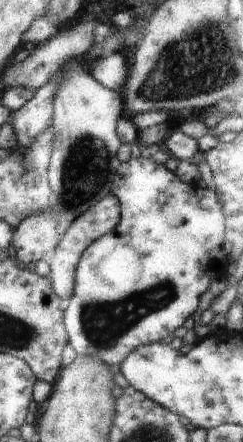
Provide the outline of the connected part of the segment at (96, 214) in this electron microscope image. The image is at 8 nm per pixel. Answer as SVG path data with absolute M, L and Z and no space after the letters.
M112 194L107 195L92 205L90 209L84 211L70 223L68 229L62 234L60 243L54 251L54 257L50 266L49 278L52 282L54 293L59 299L69 300L72 297L75 281L75 269L84 253L84 250L96 241L96 239L106 235L110 230L114 230L121 220L121 207L118 199Z

